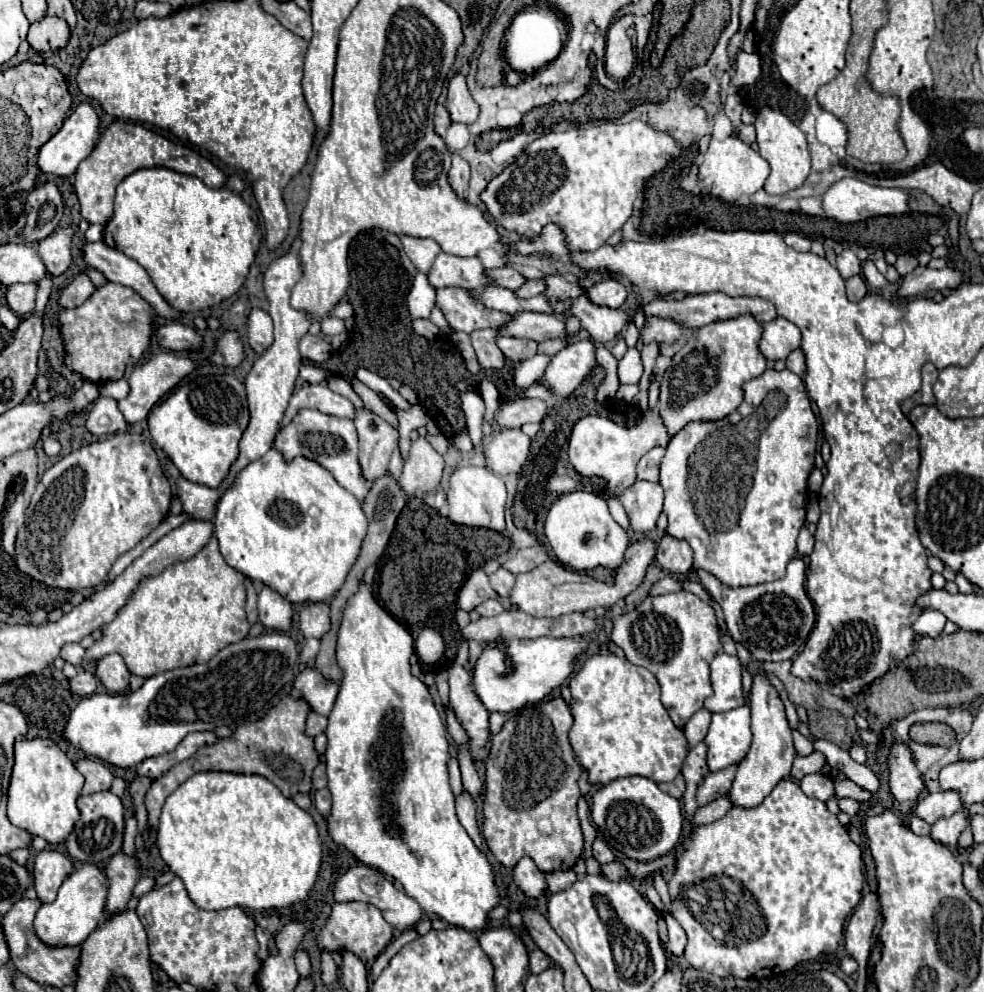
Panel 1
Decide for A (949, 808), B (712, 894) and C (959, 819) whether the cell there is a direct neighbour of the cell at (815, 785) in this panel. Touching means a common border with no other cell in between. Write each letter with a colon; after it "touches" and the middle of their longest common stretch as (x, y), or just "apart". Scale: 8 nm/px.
A: apart
B: touches (809, 796)
C: apart

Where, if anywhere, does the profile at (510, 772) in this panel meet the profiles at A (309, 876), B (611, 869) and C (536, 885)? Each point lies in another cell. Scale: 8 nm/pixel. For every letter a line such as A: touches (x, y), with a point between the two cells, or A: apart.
A: apart
B: apart
C: touches (533, 862)

